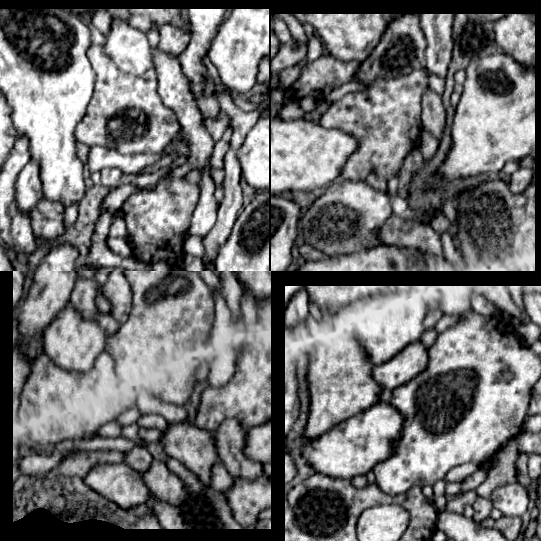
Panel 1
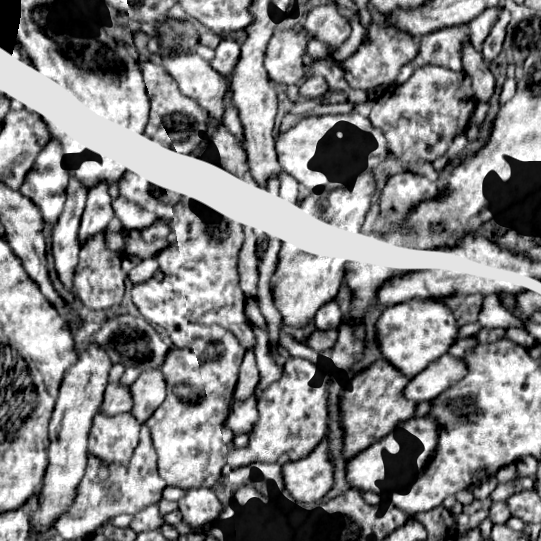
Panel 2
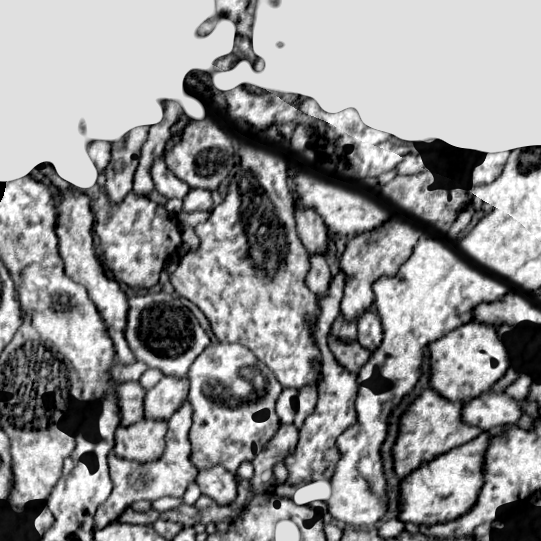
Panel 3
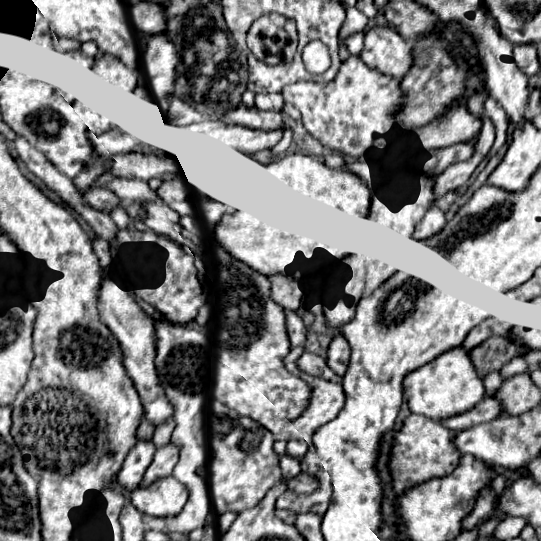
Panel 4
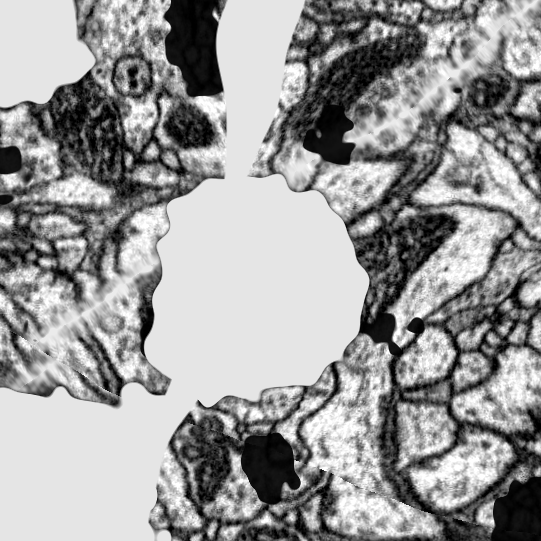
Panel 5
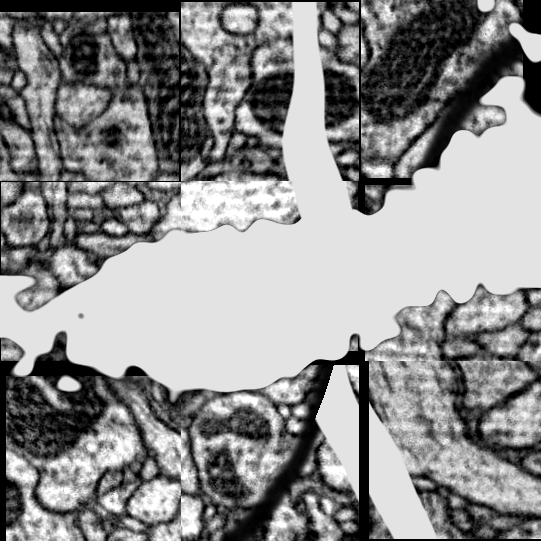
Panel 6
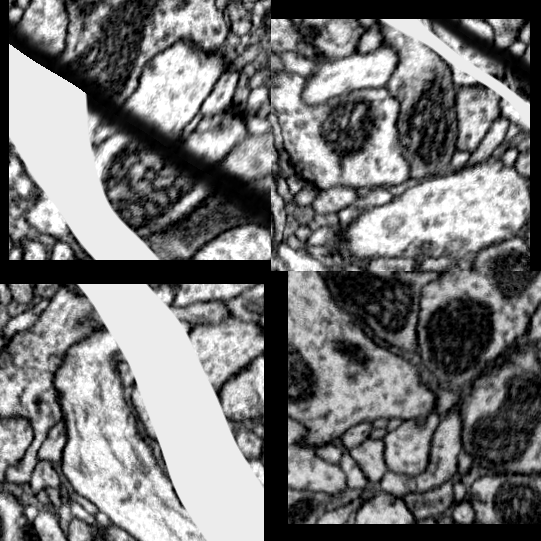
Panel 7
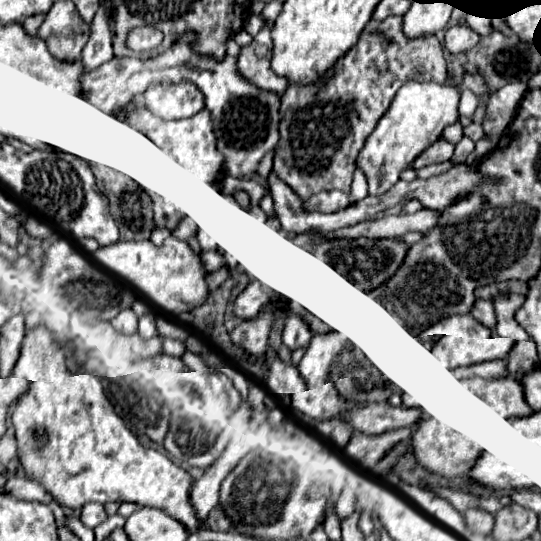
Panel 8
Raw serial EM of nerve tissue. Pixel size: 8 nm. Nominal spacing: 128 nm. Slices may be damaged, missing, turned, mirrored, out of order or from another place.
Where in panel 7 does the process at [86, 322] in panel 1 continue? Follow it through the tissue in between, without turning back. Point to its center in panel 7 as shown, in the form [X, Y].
[407, 451]

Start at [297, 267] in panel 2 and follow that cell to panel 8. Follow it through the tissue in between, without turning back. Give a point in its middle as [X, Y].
[420, 112]

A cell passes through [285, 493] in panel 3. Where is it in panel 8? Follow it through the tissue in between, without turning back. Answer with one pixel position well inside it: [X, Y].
[362, 454]

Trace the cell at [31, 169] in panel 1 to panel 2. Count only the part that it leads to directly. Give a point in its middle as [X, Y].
[99, 213]

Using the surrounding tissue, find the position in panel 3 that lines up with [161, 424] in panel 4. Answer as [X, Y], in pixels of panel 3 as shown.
[140, 385]

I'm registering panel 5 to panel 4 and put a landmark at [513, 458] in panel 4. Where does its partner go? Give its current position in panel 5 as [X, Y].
[494, 423]

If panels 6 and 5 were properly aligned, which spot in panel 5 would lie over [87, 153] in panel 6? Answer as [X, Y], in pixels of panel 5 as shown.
[0, 178]

